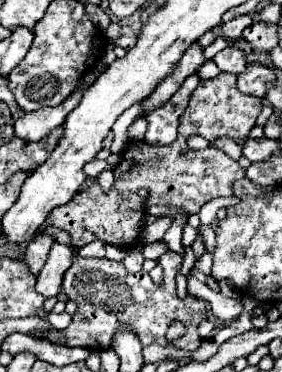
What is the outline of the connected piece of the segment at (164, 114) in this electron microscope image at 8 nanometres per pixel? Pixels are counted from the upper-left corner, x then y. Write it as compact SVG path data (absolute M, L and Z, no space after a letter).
M193 73L189 75L183 85L179 87L179 91L161 107L147 111L145 119L149 121L147 133L145 133L145 141L149 145L171 145L177 139L177 125L179 125L179 117L187 107L187 101L193 93L193 89L199 85L199 75Z

